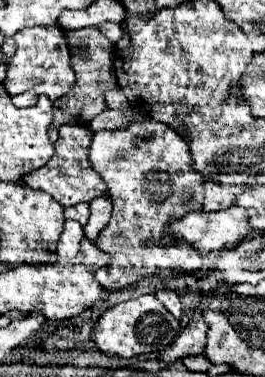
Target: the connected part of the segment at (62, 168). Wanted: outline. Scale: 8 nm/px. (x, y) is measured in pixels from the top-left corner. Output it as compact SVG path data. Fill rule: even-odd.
M63 125L63 127L59 127L59 139L55 141L55 155L49 159L47 165L39 167L39 175L25 175L23 183L29 185L31 189L47 191L63 207L71 207L71 205L77 205L81 201L89 203L99 195L107 195L105 183L91 169L89 159L87 159L91 135L93 135L93 131L89 131L83 125Z

